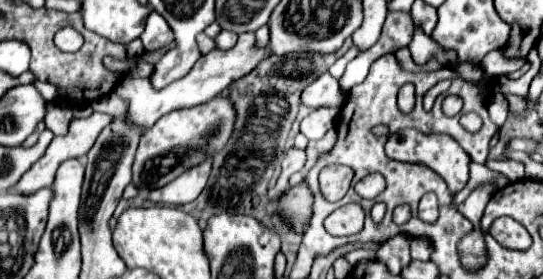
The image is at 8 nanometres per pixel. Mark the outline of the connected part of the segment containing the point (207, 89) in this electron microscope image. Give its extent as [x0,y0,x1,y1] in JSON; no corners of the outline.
[114,33,272,129]

